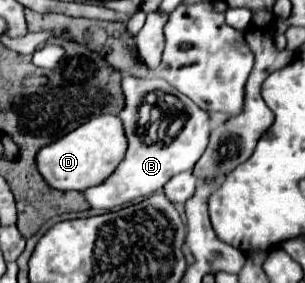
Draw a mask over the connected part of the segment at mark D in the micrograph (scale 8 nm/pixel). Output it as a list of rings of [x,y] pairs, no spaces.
[[[98,116],[98,118],[92,118],[90,122],[78,126],[74,132],[58,138],[56,142],[40,148],[36,154],[36,168],[42,174],[42,178],[46,180],[46,184],[56,190],[84,190],[86,186],[94,186],[94,184],[102,182],[102,178],[106,178],[106,174],[110,174],[110,170],[114,170],[114,166],[118,166],[118,162],[124,158],[126,146],[128,144],[124,138],[120,118],[118,116]]]

